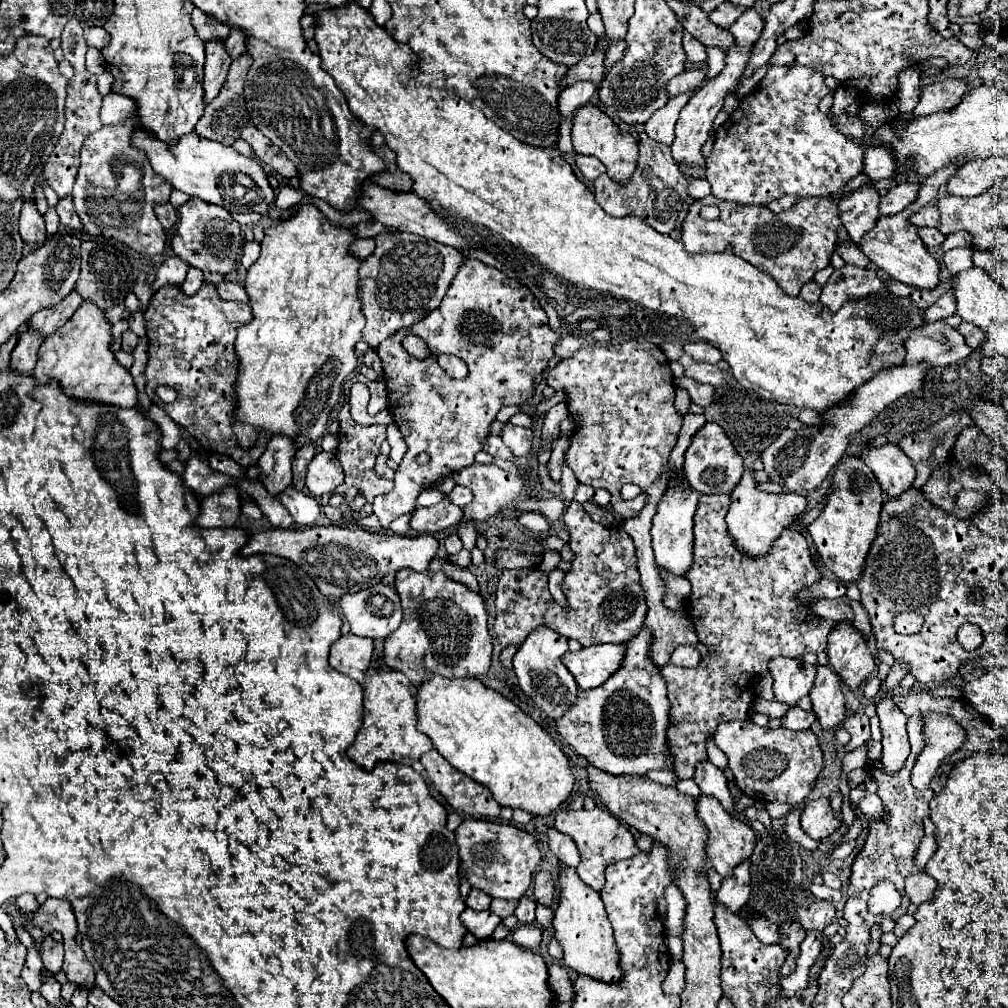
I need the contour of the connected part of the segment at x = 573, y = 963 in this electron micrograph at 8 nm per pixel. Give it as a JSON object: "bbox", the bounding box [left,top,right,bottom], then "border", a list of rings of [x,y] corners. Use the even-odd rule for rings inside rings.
{"bbox":[554,868,620,982],"border":[[[564,868],[558,878],[558,908],[554,912],[556,940],[564,948],[564,964],[578,974],[592,976],[600,982],[620,982],[620,960],[616,942],[612,936],[610,920],[606,918],[600,894],[588,888],[574,868]]]}

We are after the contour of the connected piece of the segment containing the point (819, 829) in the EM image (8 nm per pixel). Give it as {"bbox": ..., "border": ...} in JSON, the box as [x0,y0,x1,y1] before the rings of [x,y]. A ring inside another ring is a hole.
{"bbox":[802,796,842,840],"border":[[[828,796],[812,800],[804,806],[802,830],[808,836],[812,836],[814,840],[822,840],[822,838],[832,836],[840,828],[840,824],[842,824],[842,820],[834,814]]]}

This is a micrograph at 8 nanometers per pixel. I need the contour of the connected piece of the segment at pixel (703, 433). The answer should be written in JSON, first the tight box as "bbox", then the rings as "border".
{"bbox":[684,422,744,494],"border":[[[708,422],[700,432],[696,432],[686,458],[684,458],[684,476],[688,484],[700,494],[730,494],[744,474],[742,456],[736,452],[732,442],[726,438],[724,430],[718,424]]]}

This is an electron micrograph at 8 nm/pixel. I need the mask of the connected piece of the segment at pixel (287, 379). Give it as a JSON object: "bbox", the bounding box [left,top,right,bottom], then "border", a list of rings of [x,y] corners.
{"bbox":[234,204,364,448],"border":[[[314,204],[298,206],[298,212],[282,222],[274,222],[262,240],[260,258],[248,270],[244,288],[254,318],[238,328],[234,342],[238,358],[238,378],[234,382],[234,438],[240,448],[252,448],[260,434],[288,436],[296,448],[316,442],[328,432],[330,412],[340,400],[342,382],[354,372],[358,356],[354,344],[364,328],[364,314],[358,300],[360,260],[348,254],[354,232],[334,228]]]}

